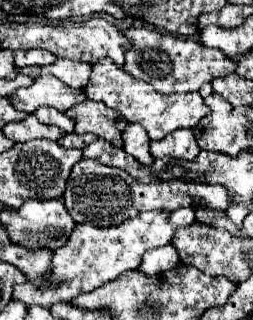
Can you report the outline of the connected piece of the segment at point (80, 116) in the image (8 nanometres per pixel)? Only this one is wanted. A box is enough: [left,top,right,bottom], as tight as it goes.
[67,100,129,146]

